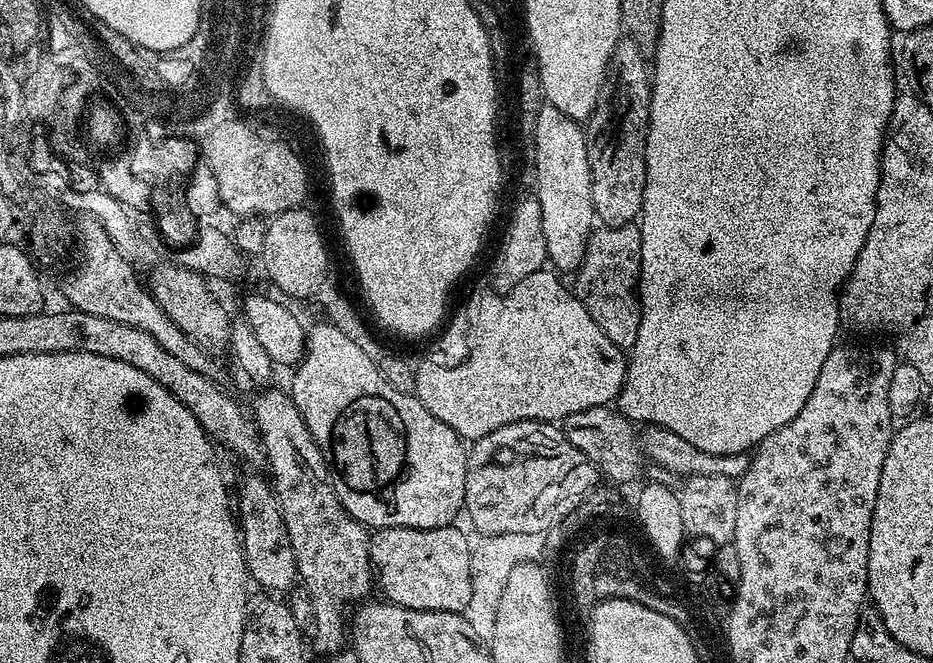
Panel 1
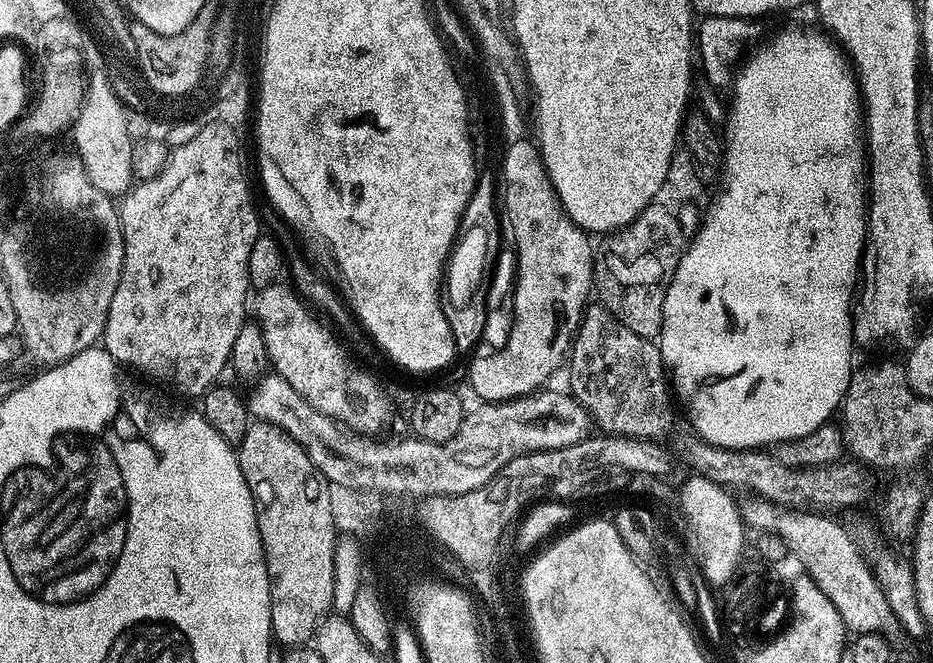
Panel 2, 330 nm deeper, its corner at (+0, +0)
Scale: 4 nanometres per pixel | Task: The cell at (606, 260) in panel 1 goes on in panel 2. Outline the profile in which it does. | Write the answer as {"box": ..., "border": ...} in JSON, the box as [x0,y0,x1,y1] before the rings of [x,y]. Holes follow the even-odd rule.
{"box":[592,208,686,341],"border":[[[660,208],[648,209],[642,217],[634,217],[623,228],[617,228],[605,235],[601,244],[594,248],[594,263],[592,278],[594,281],[594,296],[605,310],[613,316],[626,330],[638,334],[643,340],[655,341],[660,335],[662,326],[662,310],[666,302],[668,284],[674,278],[674,270],[684,252],[686,243],[680,239],[676,224],[667,212]]]}

